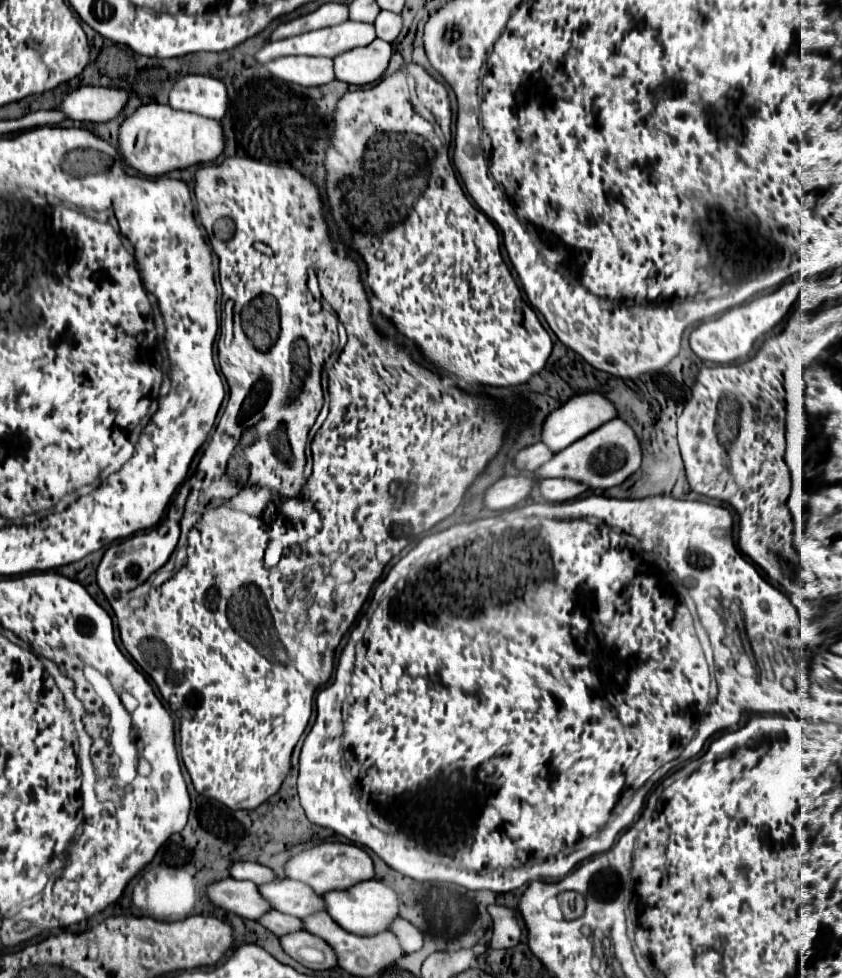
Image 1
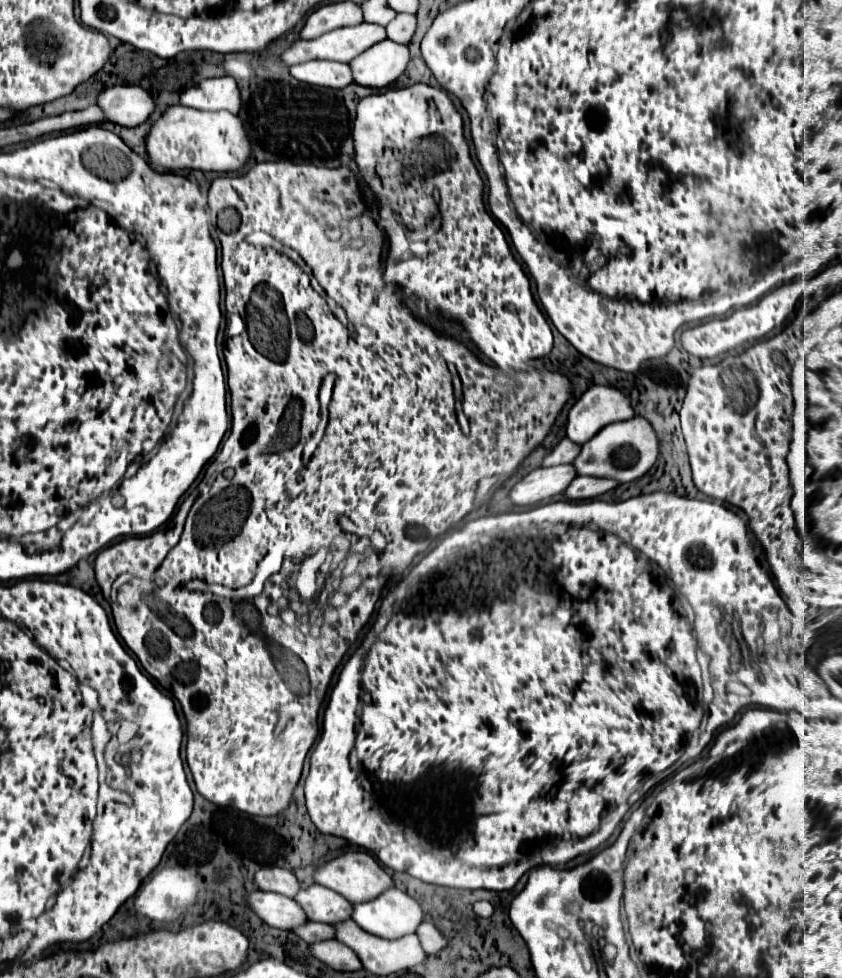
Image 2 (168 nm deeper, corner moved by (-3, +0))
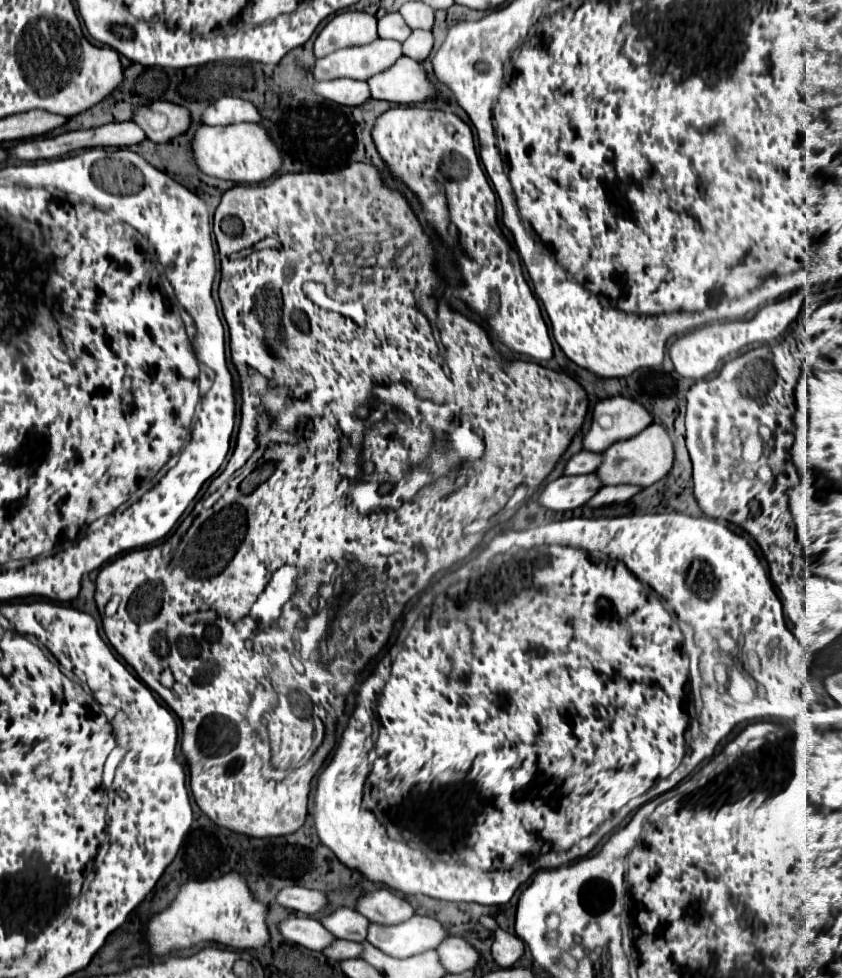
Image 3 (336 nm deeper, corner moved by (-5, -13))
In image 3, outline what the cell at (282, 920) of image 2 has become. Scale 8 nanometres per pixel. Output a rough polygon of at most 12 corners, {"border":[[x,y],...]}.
{"border":[[290,913],[278,923],[284,939],[322,951],[334,937],[308,915]]}

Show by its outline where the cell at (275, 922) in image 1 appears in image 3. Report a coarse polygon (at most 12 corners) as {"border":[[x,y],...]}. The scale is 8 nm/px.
{"border":[[336,939],[322,953],[328,959],[360,957],[360,943]]}

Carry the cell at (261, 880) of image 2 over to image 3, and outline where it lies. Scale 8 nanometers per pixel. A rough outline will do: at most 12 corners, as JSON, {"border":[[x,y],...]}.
{"border":[[300,885],[278,891],[276,903],[292,913],[314,915],[326,895]]}

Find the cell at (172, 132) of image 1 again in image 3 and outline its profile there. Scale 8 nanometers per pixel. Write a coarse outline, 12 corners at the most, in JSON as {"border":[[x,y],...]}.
{"border":[[258,123],[200,125],[188,147],[202,173],[258,183],[280,153]]}

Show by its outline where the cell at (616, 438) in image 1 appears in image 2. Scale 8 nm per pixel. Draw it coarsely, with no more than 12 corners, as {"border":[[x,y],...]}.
{"border":[[652,424],[602,428],[572,462],[578,474],[632,482],[658,458]]}

